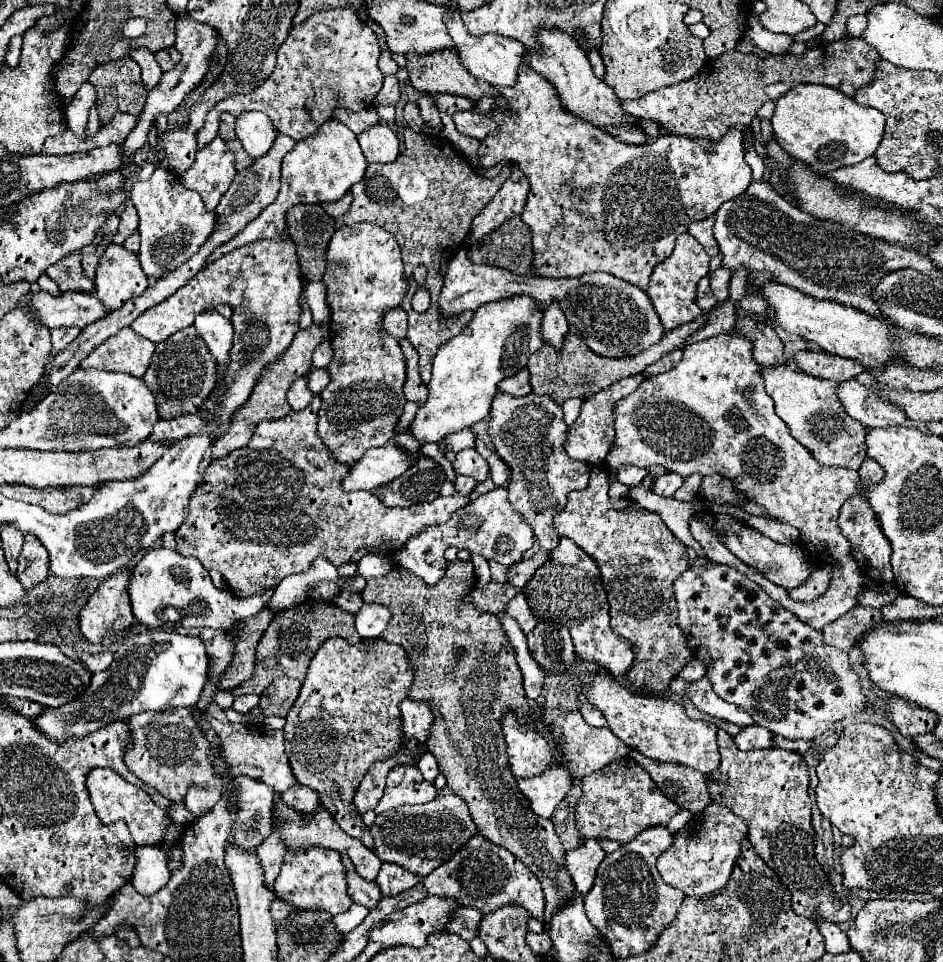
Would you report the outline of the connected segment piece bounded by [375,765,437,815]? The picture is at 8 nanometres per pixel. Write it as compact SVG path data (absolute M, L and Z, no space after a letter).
M397 765L387 775L387 787L381 801L375 807L375 813L385 813L391 807L399 805L419 805L437 797L435 785L427 783L417 767Z

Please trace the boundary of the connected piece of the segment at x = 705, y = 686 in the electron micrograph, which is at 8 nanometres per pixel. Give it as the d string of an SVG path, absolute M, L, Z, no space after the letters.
M675 678L670 683L671 691L680 697L689 697L695 707L707 715L713 715L717 719L735 723L739 727L747 727L747 725L755 725L755 721L751 719L751 715L747 711L743 711L737 705L731 705L723 699L719 699L713 689L709 679L699 679L695 683L687 683L680 678Z

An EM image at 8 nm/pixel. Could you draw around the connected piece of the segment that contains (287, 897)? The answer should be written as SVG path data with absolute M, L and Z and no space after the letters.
M309 847L305 853L285 855L285 865L277 875L273 889L279 899L291 903L297 909L319 907L325 909L327 913L339 915L345 913L353 903L351 897L347 895L347 881L341 855L333 849L323 849L323 847Z

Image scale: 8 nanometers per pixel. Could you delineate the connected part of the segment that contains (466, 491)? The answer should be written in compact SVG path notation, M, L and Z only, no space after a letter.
M459 475L459 477L455 479L455 487L457 487L457 491L459 491L461 495L471 495L477 485L479 485L479 481L475 481L475 479L471 479L471 477Z

